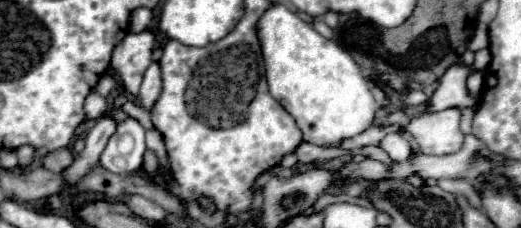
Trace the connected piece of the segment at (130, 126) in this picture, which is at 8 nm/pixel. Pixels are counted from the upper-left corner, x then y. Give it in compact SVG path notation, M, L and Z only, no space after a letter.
M125 118L101 152L99 164L113 174L131 174L141 168L143 152L145 128L135 118Z

